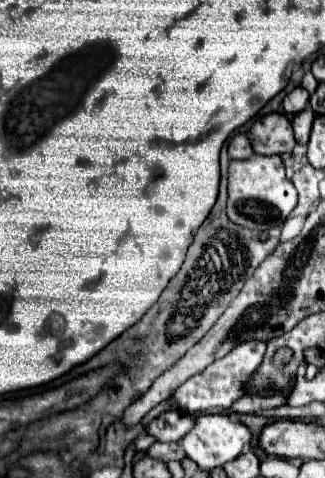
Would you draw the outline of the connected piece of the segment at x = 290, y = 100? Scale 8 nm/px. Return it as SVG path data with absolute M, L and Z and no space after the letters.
M295 87L285 99L283 99L283 107L287 113L299 113L307 107L309 103L309 93L303 87Z

